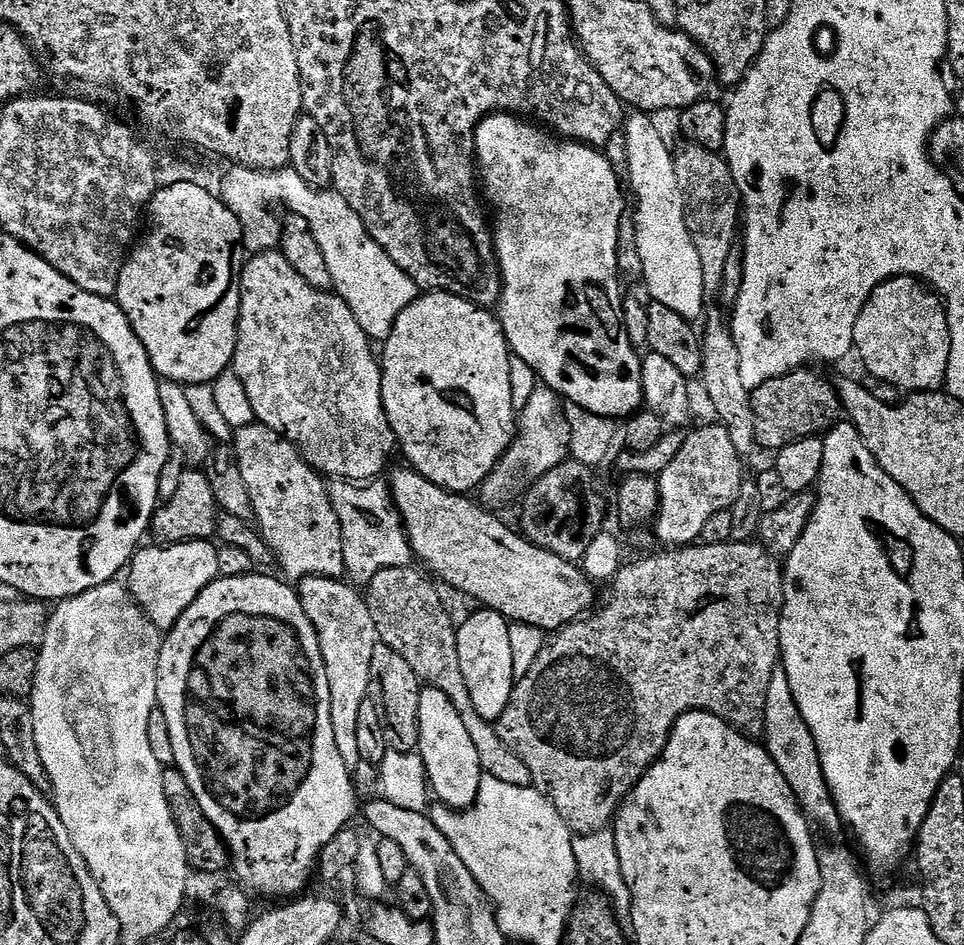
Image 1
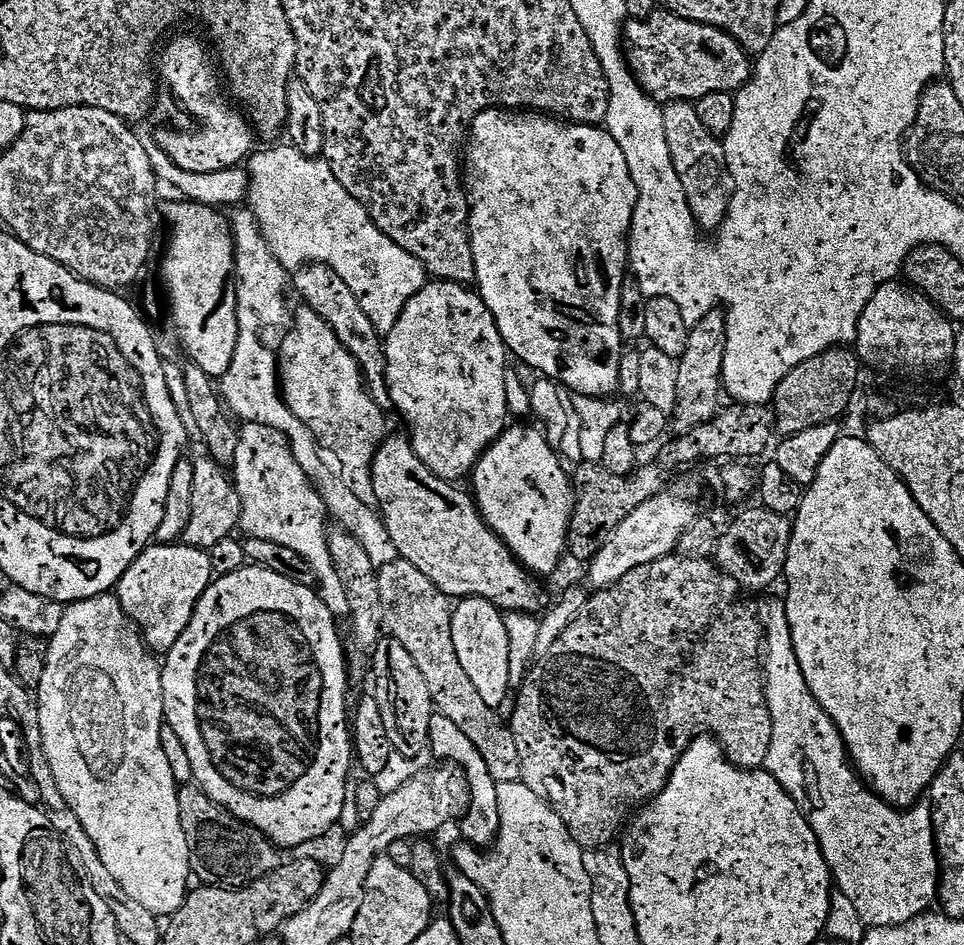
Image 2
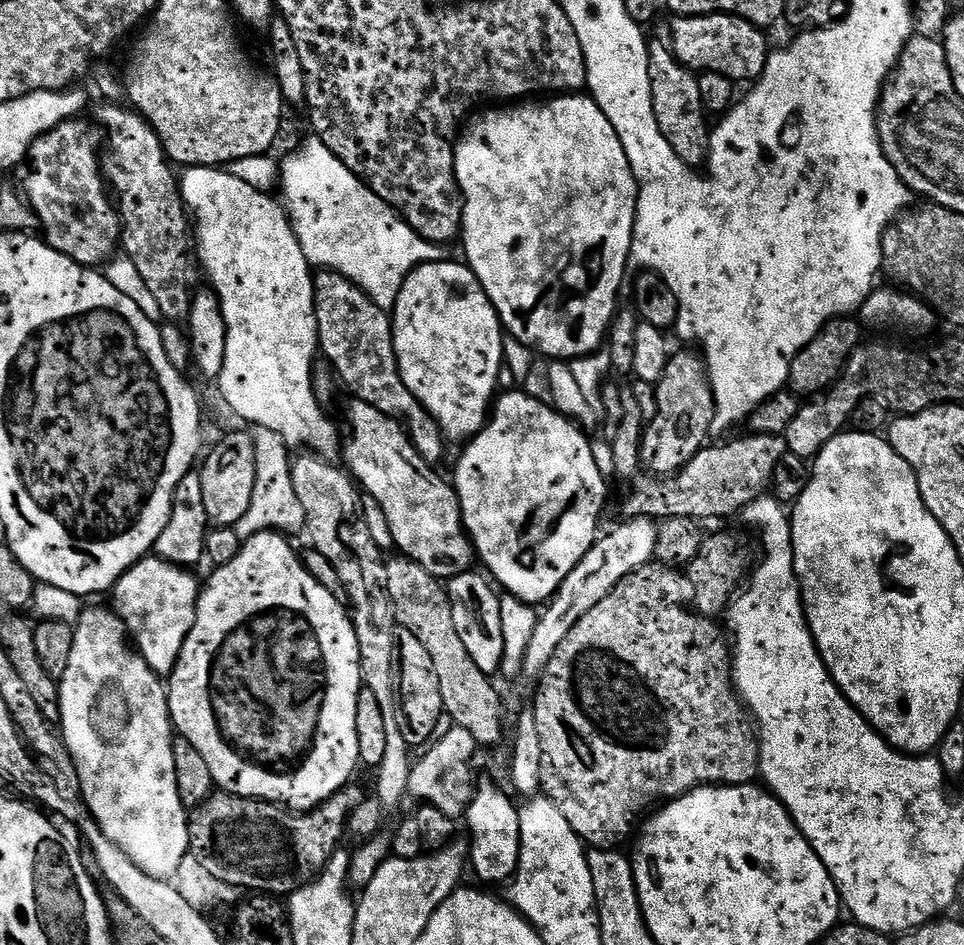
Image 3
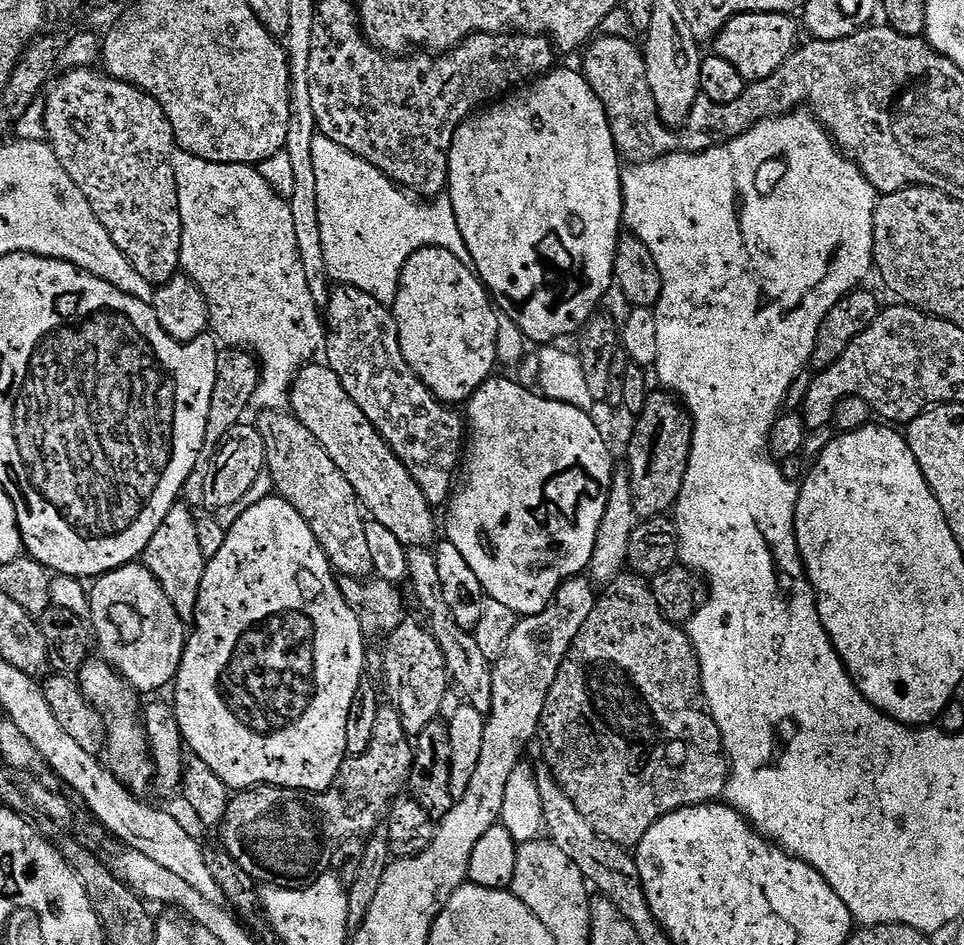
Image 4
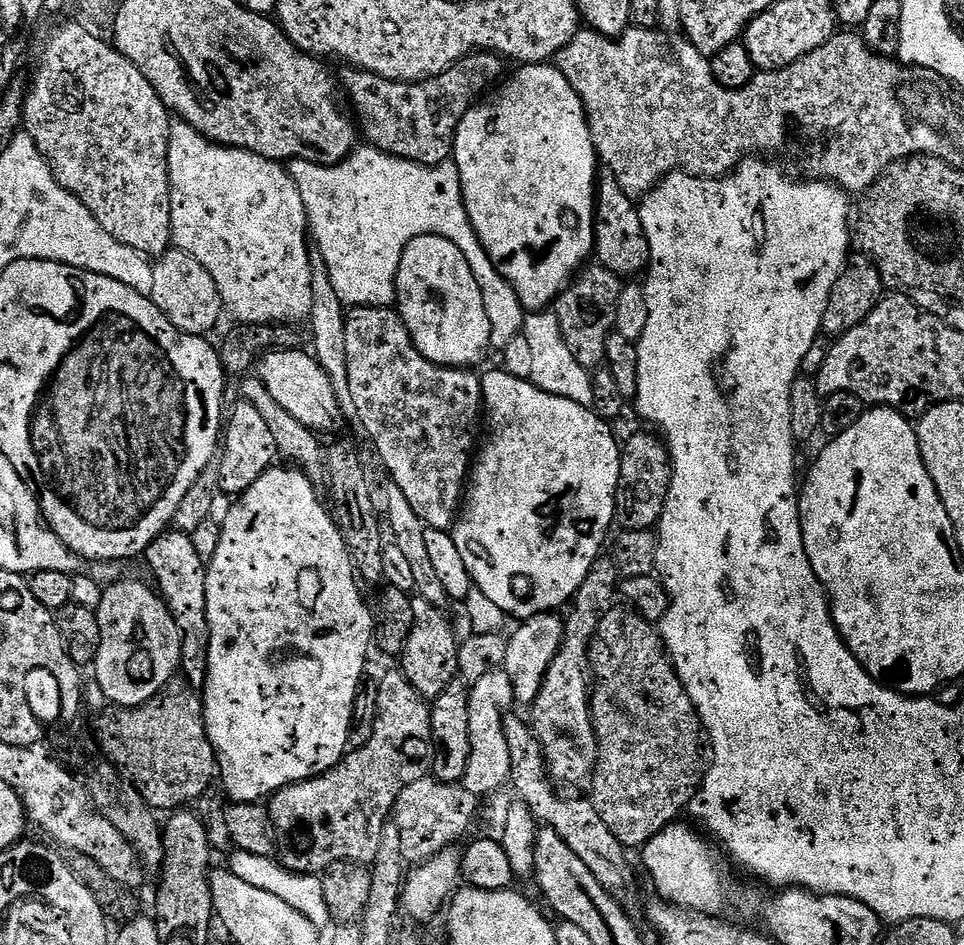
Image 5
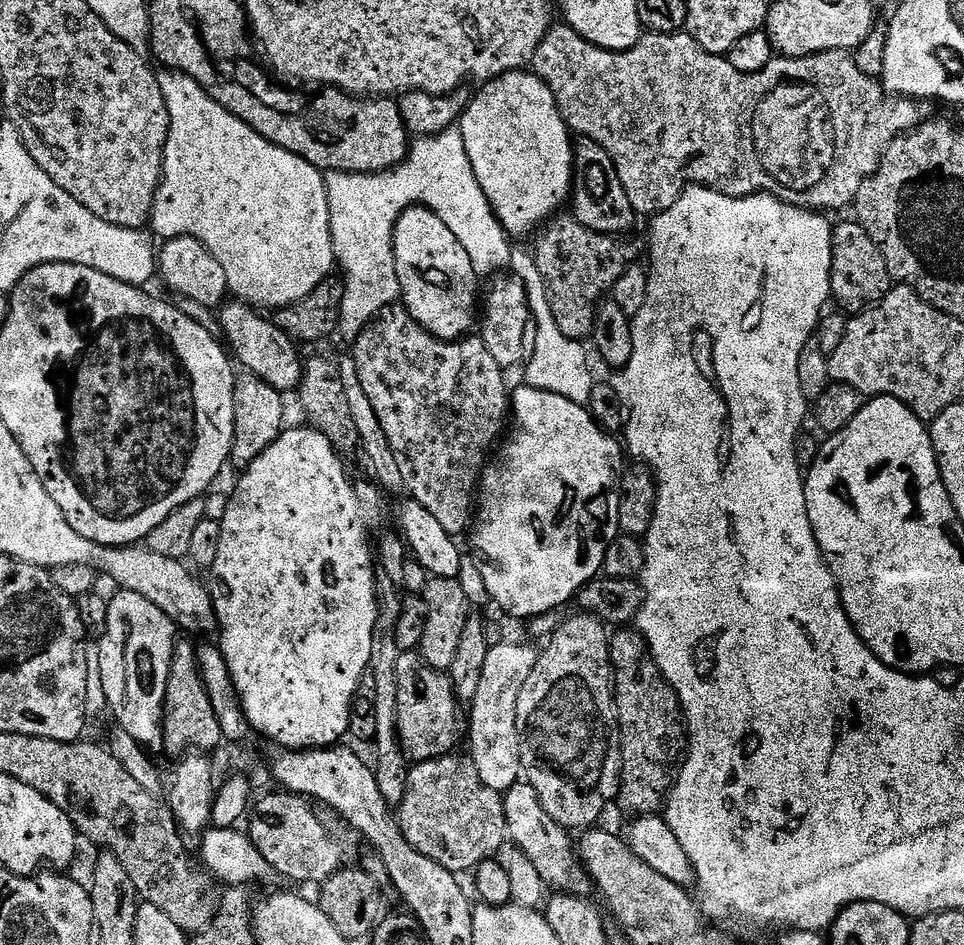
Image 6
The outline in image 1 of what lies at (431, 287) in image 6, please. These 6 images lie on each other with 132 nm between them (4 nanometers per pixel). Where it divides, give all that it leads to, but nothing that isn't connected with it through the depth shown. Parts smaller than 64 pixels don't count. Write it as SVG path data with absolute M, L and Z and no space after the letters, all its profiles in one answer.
M433 292L417 295L416 301L398 318L392 327L392 333L387 340L383 341L384 360L379 361L380 373L382 374L382 402L384 412L388 416L388 427L391 435L400 443L404 456L410 467L422 478L434 482L434 486L442 486L447 492L458 492L461 494L472 494L472 491L479 489L484 481L488 479L491 472L497 471L498 465L503 461L504 455L512 446L517 434L518 400L512 397L512 364L514 357L509 349L508 340L499 319L489 309L480 307L479 304L470 302L461 296L455 296L449 292Z

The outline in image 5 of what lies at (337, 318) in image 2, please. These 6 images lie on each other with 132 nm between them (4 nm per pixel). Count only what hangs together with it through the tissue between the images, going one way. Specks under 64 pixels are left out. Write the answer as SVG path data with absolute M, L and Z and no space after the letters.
M353 308L347 313L345 324L350 391L363 431L372 435L372 444L385 470L392 475L391 483L406 494L414 514L428 528L451 529L461 511L466 481L474 463L476 427L482 424L481 377L466 368L444 368L424 357L414 346L399 311L392 308Z

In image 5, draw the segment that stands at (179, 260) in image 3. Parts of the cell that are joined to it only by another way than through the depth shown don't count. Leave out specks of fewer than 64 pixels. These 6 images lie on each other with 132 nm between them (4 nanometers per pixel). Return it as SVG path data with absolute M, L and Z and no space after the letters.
M60 24L44 40L44 45L40 48L40 53L36 56L36 73L30 76L30 87L27 89L27 96L24 104L23 131L34 138L41 154L48 159L48 165L52 167L52 173L56 180L70 194L74 194L94 214L94 218L118 242L138 250L143 256L149 258L159 258L172 244L172 211L170 210L170 178L168 177L168 143L170 142L170 126L173 117L170 115L162 98L146 82L142 70L134 66L134 62L127 60L120 51L111 43L108 44L100 36L95 36L88 28L83 28L80 24Z

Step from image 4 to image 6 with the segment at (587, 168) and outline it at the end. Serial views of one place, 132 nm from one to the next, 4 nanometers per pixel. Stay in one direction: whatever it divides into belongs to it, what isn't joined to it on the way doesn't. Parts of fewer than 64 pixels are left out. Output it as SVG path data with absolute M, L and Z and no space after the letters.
M517 70L514 72L506 72L503 76L497 76L485 83L484 88L477 96L473 95L468 101L468 107L464 109L459 121L458 127L462 138L466 142L466 154L470 158L470 166L474 166L474 178L478 178L478 186L482 186L482 190L486 194L486 198L490 202L492 212L500 219L500 225L508 233L509 237L524 236L528 232L528 220L544 220L555 217L560 207L567 205L570 200L570 193L573 189L573 147L574 140L570 135L570 129L564 123L560 107L556 105L554 94L546 86L546 82L541 80L539 76L528 70Z

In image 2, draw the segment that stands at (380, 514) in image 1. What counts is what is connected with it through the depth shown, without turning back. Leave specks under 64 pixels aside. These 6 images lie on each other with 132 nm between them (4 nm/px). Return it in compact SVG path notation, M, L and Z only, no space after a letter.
M242 210L233 211L232 213L236 213L233 214L232 220L230 219L230 233L232 236L232 242L236 254L236 270L234 273L234 280L236 286L236 313L238 314L238 346L234 350L234 362L230 362L230 370L226 370L226 374L222 378L222 399L226 405L227 411L231 413L233 417L239 418L239 416L241 416L241 421L247 422L249 424L261 424L262 426L270 426L274 430L278 430L281 434L285 436L285 438L287 438L288 443L292 446L292 453L294 454L294 458L298 458L298 466L302 466L302 470L306 470L306 478L310 478L310 482L316 485L320 495L323 496L324 507L330 513L331 519L335 521L335 523L337 520L338 523L342 524L344 526L343 531L347 533L347 535L358 538L360 545L362 546L362 550L366 550L366 554L370 557L370 562L373 564L374 567L379 570L382 566L386 566L390 562L394 562L396 559L398 559L394 542L390 538L390 534L388 533L388 531L386 530L386 526L384 525L384 517L380 515L379 511L377 511L376 508L371 508L370 506L366 506L362 502L358 502L358 498L354 498L354 494L352 492L342 490L339 475L337 475L337 473L333 471L333 469L331 472L331 470L328 469L322 461L320 461L320 456L322 457L322 449L316 437L313 436L312 431L308 429L293 412L290 411L290 409L288 408L288 401L285 400L282 395L280 378L278 375L278 356L275 351L272 353L271 350L268 349L266 345L264 345L264 340L262 337L260 337L260 327L262 327L263 324L267 322L268 316L280 316L283 314L284 291L289 291L290 288L290 272L289 269L281 266L279 258L277 258L276 255L272 253L272 248L268 245L268 241L264 239L264 234L260 231L260 223L258 223L258 221L256 220L256 216L254 215L254 213L252 213L251 210L244 210L244 212L238 211Z

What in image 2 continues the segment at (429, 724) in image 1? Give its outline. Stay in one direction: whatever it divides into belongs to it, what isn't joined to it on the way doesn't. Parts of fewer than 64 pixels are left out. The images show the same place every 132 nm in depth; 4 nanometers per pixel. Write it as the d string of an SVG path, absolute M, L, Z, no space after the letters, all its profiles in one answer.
M436 714L430 722L430 734L428 735L428 748L431 755L436 760L453 760L456 764L464 767L464 776L468 779L468 792L472 795L472 801L468 804L468 809L464 812L464 817L460 820L460 832L465 841L473 846L495 845L497 836L500 835L500 815L498 814L498 790L497 782L486 770L486 761L482 759L482 754L478 754L474 742L450 722L450 718Z

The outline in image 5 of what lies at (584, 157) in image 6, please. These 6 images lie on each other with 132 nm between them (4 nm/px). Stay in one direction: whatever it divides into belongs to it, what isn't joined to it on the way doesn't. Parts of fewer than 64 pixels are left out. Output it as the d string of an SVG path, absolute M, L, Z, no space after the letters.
M603 171L596 190L596 251L595 259L603 268L621 278L636 278L645 271L650 258L650 242L642 230L642 218L637 201L626 194L612 172Z

